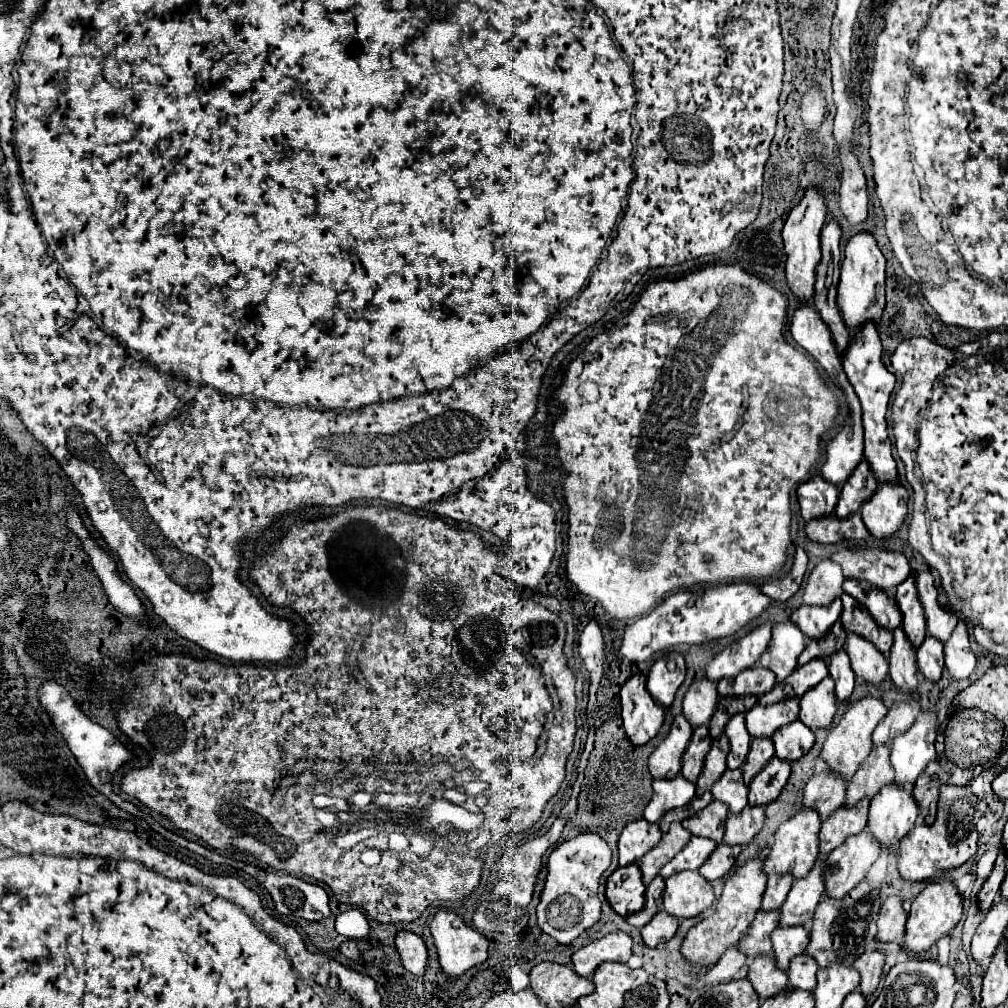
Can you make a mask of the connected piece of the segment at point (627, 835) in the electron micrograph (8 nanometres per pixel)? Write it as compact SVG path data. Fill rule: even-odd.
M645 820L627 824L619 836L619 864L629 866L639 862L639 858L659 844L659 838L661 830L657 824L649 824Z

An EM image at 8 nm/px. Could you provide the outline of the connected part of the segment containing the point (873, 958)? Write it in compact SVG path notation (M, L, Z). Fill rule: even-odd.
M867 950L863 956L859 956L855 960L853 968L861 974L859 990L861 990L863 996L873 994L875 988L879 986L883 964L885 964L885 956L881 952L877 952L877 950Z

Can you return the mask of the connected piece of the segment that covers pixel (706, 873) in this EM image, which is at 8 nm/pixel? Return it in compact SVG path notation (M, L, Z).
M719 844L717 850L711 854L711 858L699 868L699 874L707 880L713 882L717 878L723 878L729 874L729 870L735 866L735 858L741 854L739 846L725 846Z

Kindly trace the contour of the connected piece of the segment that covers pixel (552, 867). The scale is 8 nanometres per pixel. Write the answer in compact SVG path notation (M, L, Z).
M581 834L559 844L547 862L547 878L537 906L539 928L557 938L559 944L571 944L583 930L595 924L601 916L601 902L597 898L599 878L611 864L611 850L599 834Z

